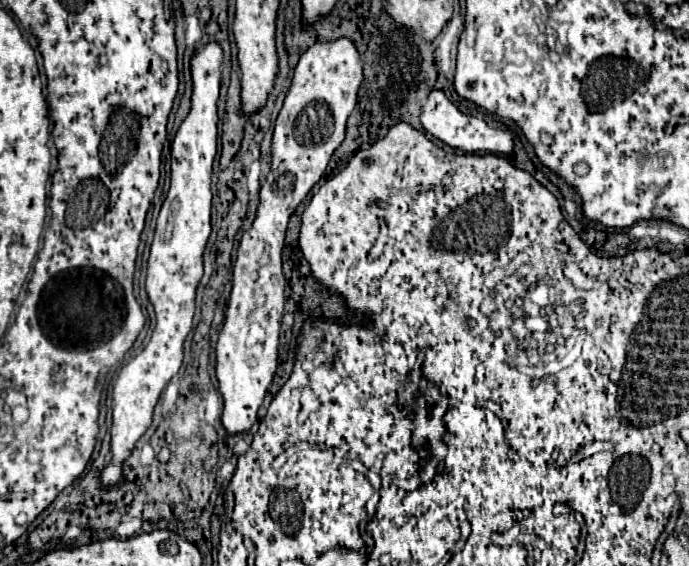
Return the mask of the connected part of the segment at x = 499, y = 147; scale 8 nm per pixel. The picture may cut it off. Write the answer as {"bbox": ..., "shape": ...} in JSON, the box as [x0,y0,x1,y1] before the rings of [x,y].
{"bbox":[420,90,514,154],"shape":[[[432,90],[422,114],[420,114],[422,126],[426,128],[426,132],[430,132],[434,138],[442,140],[444,144],[452,146],[452,148],[460,148],[464,152],[488,152],[488,154],[510,154],[514,150],[514,138],[508,130],[500,130],[500,128],[492,128],[488,126],[484,120],[476,118],[476,116],[468,116],[462,114],[446,96],[442,90]]]}

